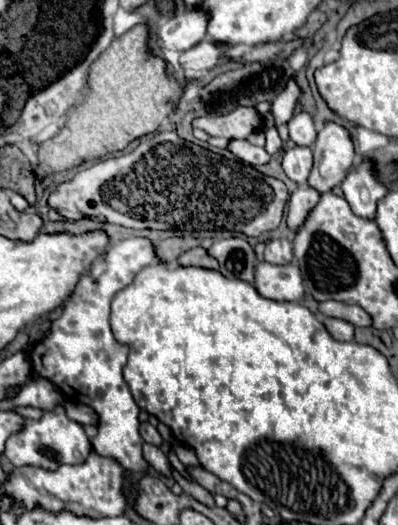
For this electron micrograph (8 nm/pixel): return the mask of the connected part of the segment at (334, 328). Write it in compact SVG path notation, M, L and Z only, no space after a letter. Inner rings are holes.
M323 318L323 324L335 340L353 340L353 326L349 322L339 318Z

